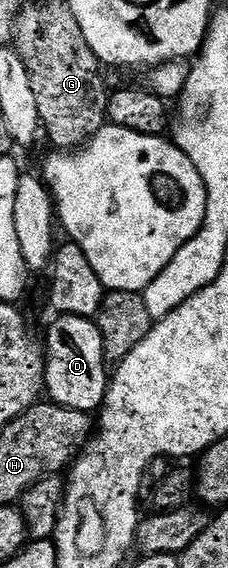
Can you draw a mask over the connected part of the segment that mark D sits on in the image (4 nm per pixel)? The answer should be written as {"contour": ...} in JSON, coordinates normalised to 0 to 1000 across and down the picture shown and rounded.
{"contour":[[[268,553],[241,560],[211,576],[211,597],[202,590],[193,678],[206,701],[329,724],[434,725],[482,665],[482,646],[447,614],[447,586],[395,562]]]}

